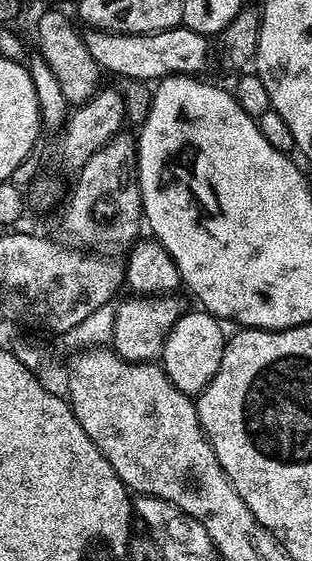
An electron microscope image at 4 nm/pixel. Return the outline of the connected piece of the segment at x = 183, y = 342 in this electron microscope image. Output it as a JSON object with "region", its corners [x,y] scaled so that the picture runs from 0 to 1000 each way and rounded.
{"region":[[[625,551],[593,553],[577,567],[538,586],[519,620],[519,660],[545,681],[574,697],[606,708],[638,706],[663,683],[679,677],[699,651],[718,635],[724,595],[708,570],[676,561],[670,554]]]}

